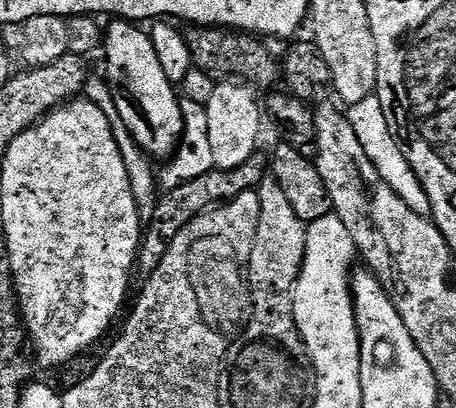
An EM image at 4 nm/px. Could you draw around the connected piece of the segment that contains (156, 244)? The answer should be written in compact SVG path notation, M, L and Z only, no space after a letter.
M260 151L253 153L252 157L246 159L246 163L242 163L242 167L237 169L213 168L196 179L190 179L189 182L167 190L157 200L156 208L151 210L149 217L152 218L149 221L147 218L146 232L143 234L138 260L134 266L135 272L139 276L141 273L141 278L146 279L158 267L158 263L162 263L174 235L178 235L182 227L191 225L192 220L216 208L217 205L230 202L243 193L251 193L263 184L270 173L270 161L267 156L263 157L262 153Z

